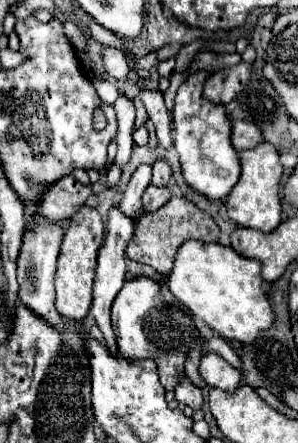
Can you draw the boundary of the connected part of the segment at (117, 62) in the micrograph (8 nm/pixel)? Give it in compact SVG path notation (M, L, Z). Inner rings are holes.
M105 48L101 52L101 66L107 72L107 76L115 80L123 80L129 74L129 66L117 48Z

